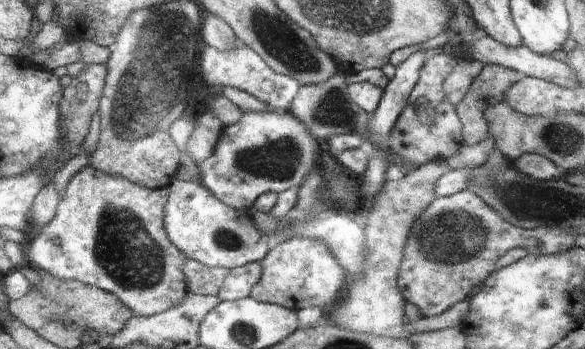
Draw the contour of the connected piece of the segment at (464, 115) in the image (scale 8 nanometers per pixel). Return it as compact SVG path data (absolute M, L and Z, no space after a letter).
M485 64L481 73L475 78L475 81L469 87L469 91L454 106L463 123L463 141L465 145L477 145L481 141L491 137L488 130L488 123L484 113L489 107L503 102L506 99L506 91L523 76L514 69L498 66L497 64Z

